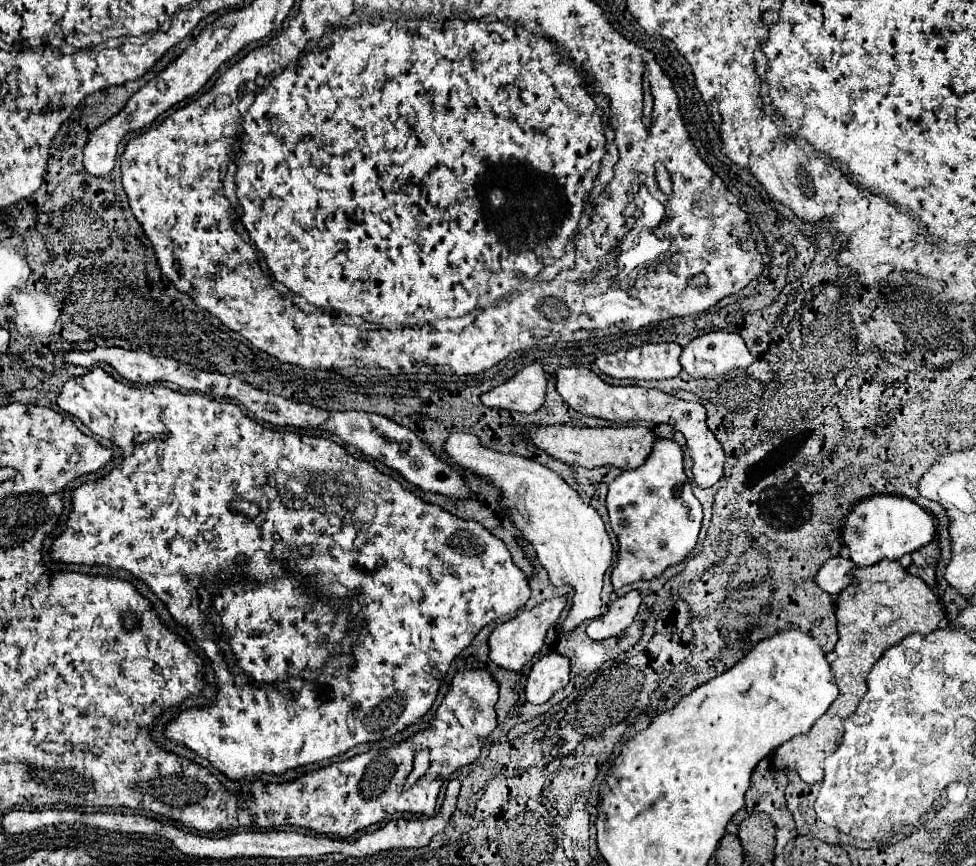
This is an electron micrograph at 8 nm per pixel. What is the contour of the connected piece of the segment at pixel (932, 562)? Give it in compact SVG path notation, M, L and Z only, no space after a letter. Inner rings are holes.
M936 542L926 544L922 550L916 550L916 554L912 554L912 560L918 568L926 568L926 566L936 566L940 562L940 548Z

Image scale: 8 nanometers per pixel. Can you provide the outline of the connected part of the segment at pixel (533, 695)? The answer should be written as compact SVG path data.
M550 652L532 664L526 680L526 700L532 704L544 704L554 692L568 684L570 668L568 658Z

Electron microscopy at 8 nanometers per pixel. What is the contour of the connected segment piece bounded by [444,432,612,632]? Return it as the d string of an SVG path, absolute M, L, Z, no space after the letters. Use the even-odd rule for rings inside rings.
M450 434L444 442L444 452L452 462L464 470L470 470L500 492L502 512L534 546L550 582L554 586L570 584L574 588L574 602L562 630L568 632L580 626L584 620L598 618L602 614L600 592L604 574L612 564L612 542L600 514L550 468L522 456L484 448L474 434Z

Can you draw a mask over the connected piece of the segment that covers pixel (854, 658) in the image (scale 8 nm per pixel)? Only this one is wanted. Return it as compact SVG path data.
M882 560L868 568L856 568L856 586L848 586L838 596L836 618L838 618L838 644L834 648L834 660L830 664L834 672L834 682L840 688L838 698L830 704L826 714L816 720L812 730L804 736L794 736L784 742L772 754L772 766L778 770L796 770L804 782L822 782L822 762L830 752L838 748L844 734L844 720L856 710L860 698L866 692L866 674L876 664L876 660L896 642L912 632L928 634L930 630L948 624L940 600L934 596L930 586L918 576L908 574L900 562Z

